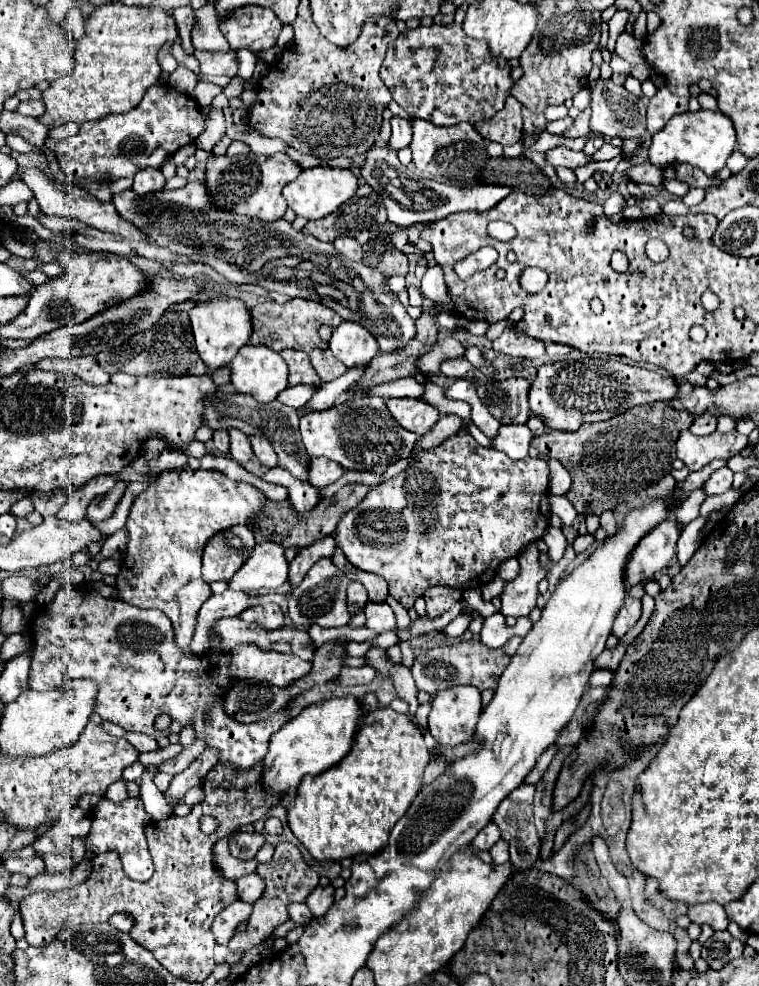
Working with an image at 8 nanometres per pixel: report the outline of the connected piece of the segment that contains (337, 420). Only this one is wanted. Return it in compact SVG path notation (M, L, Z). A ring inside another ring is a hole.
M356 397L346 403L334 405L332 409L308 413L300 419L302 443L312 457L328 457L352 471L384 473L388 465L408 457L420 435L406 431L386 409L384 397Z

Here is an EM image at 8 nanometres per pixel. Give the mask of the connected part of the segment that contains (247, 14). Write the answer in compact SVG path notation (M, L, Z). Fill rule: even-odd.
M240 7L222 17L220 31L228 39L232 49L248 49L252 53L268 51L276 45L282 23L274 11L264 7Z

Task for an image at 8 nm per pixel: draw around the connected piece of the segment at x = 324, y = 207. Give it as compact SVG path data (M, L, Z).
M318 165L312 169L302 171L294 181L290 181L282 195L288 203L288 207L298 215L304 217L308 221L316 221L326 217L328 213L336 211L344 201L348 201L350 197L354 197L358 189L358 179L354 177L354 173L350 169L344 167L328 167L328 165Z

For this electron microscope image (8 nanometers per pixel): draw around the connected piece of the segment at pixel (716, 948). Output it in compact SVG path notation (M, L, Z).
M714 931L714 935L702 945L702 959L706 959L710 969L722 969L726 963L740 957L742 951L742 941L734 939L728 931Z

